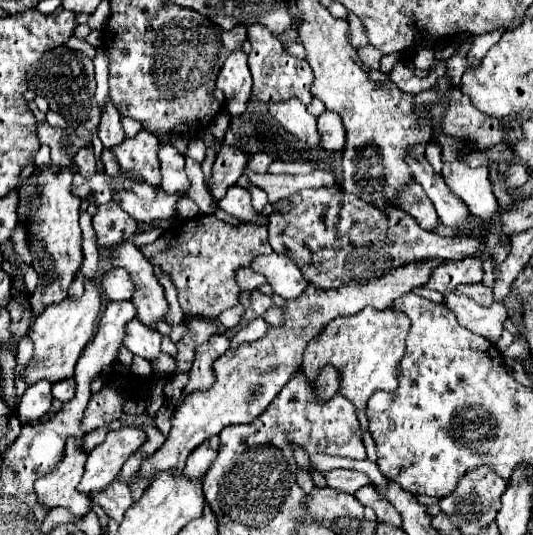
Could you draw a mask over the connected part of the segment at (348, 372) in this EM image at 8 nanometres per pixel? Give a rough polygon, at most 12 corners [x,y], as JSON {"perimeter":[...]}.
{"perimeter":[[364,308],[306,346],[308,380],[330,362],[364,410],[392,392],[410,320]]}

